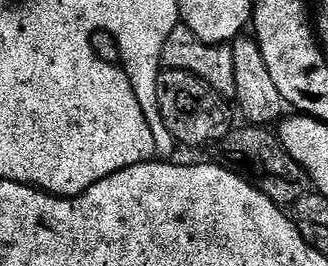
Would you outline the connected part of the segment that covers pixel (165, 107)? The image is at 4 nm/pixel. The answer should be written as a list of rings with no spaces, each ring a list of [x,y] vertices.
[[[187,71],[161,72],[159,81],[159,105],[163,121],[179,144],[202,147],[205,143],[217,144],[232,130],[230,115],[226,112],[227,100],[209,83]]]

